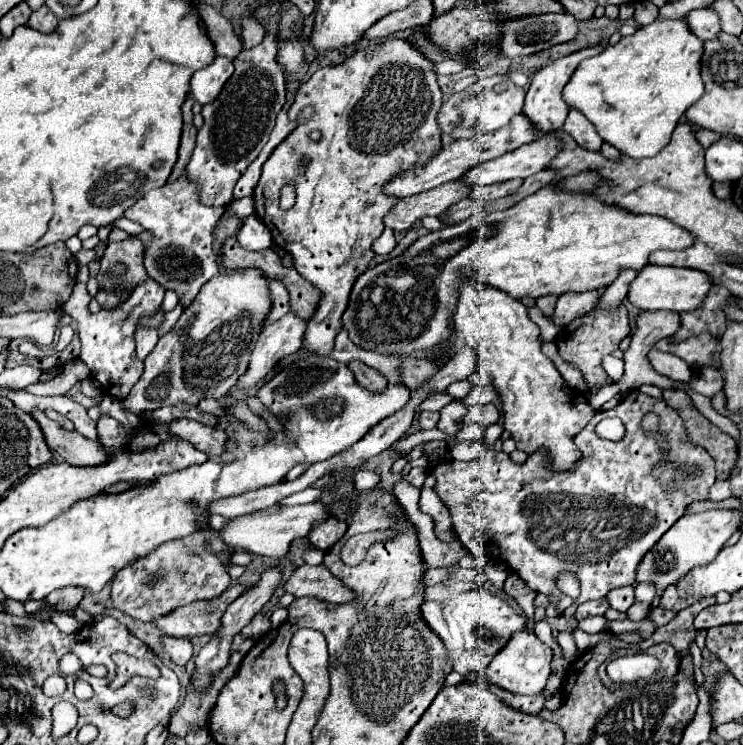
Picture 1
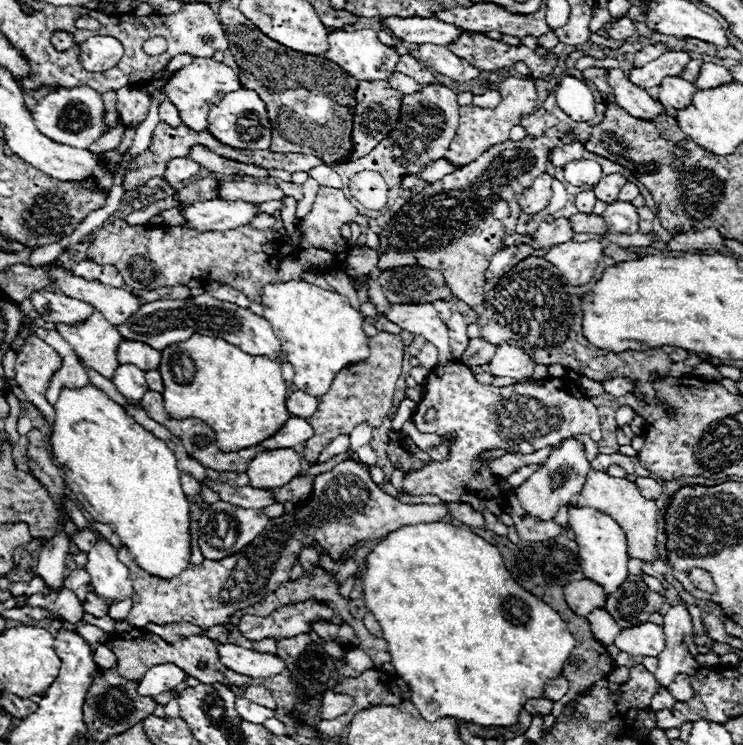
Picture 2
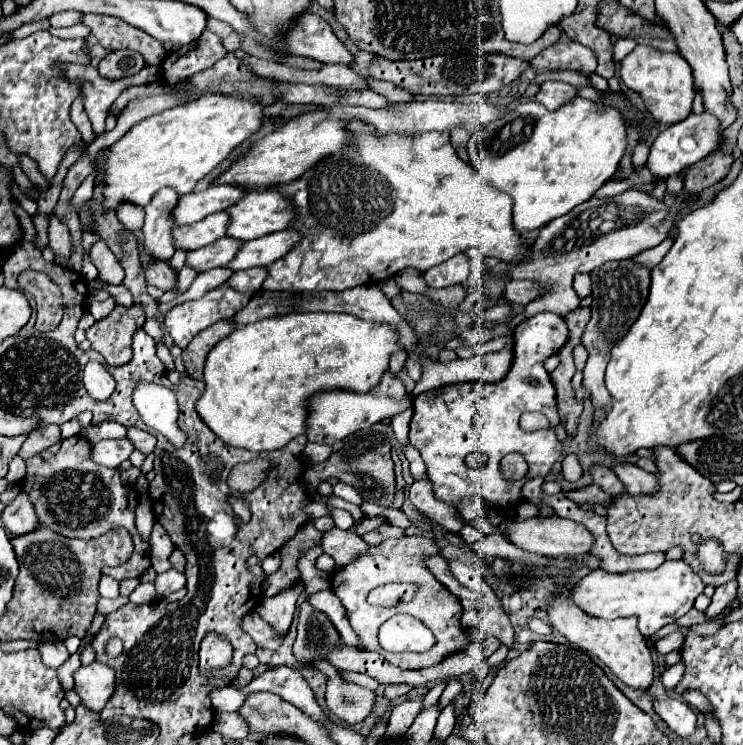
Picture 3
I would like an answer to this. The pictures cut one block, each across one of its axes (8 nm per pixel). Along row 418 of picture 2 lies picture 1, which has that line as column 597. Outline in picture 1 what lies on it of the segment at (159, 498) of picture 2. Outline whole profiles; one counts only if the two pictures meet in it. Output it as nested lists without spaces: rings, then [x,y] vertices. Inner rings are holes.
[[[654,20],[632,36],[624,36],[612,48],[604,48],[598,56],[578,64],[570,82],[562,90],[564,102],[582,112],[596,128],[598,136],[630,158],[656,156],[668,142],[684,112],[704,94],[700,78],[702,42],[688,30],[686,20]]]

